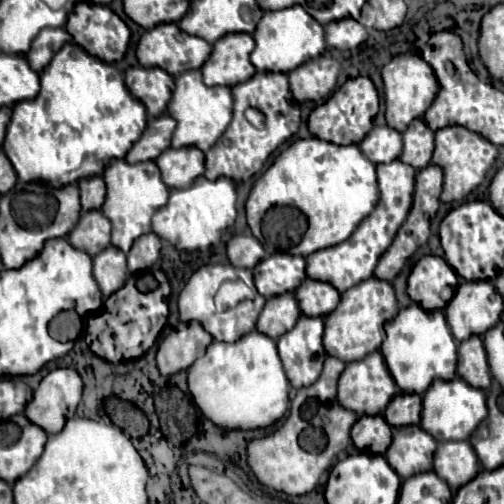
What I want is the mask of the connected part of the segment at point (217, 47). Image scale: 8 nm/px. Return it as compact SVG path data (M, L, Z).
M250 34L224 36L214 44L214 50L202 66L206 86L234 86L246 82L256 68L250 62L254 40Z

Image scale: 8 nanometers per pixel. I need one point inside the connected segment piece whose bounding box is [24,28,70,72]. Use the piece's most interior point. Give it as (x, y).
(50, 40)

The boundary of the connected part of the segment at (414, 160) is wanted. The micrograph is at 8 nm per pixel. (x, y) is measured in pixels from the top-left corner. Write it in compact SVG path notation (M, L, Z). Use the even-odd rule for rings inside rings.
M422 118L412 120L410 128L402 132L402 138L404 138L404 152L400 160L418 170L426 168L434 152L434 132L428 128L428 124Z

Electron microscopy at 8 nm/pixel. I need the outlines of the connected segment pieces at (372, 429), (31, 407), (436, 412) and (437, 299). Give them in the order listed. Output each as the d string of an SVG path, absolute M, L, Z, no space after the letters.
M360 416L352 428L356 448L368 454L384 454L392 442L392 428L382 416Z
M56 368L42 378L24 414L44 432L56 434L64 428L66 420L74 416L80 398L82 398L80 374L72 368Z
M462 378L434 380L434 384L422 396L420 426L426 432L430 432L430 436L436 436L434 440L438 440L438 442L466 440L474 432L474 428L486 418L486 414L488 414L488 408L486 408L484 390L466 384Z
M424 256L408 276L408 296L426 310L442 310L446 306L442 290L450 290L454 296L458 284L458 274L444 258Z

